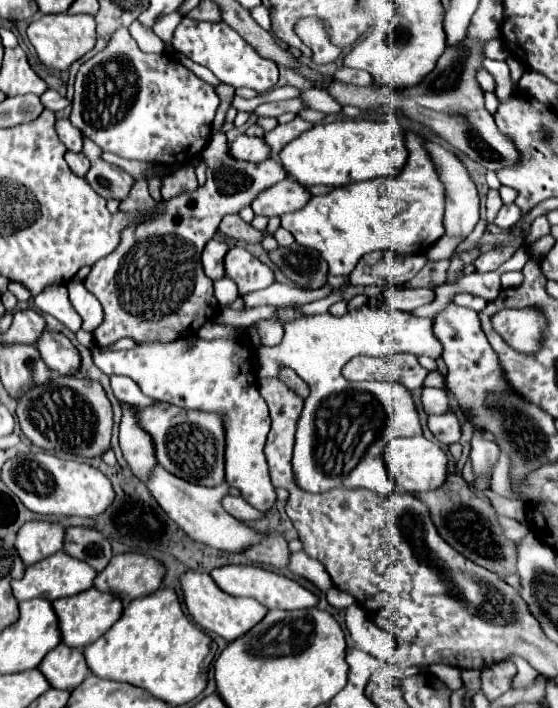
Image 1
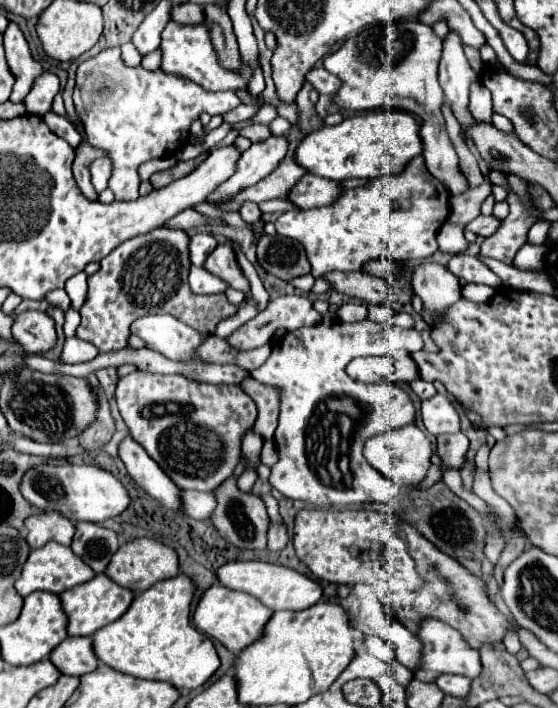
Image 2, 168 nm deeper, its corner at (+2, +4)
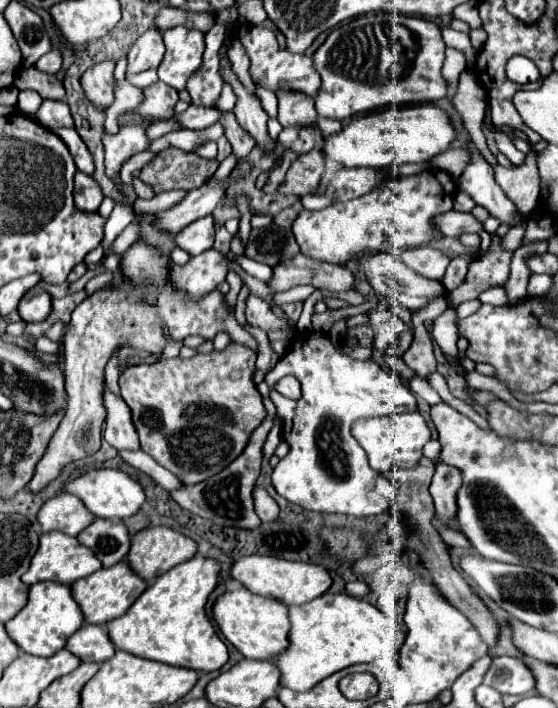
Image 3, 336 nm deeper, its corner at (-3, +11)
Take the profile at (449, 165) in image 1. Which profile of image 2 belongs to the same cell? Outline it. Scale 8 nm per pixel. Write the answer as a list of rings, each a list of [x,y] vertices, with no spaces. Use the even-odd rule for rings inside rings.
[[[406,20],[406,24],[382,26],[382,32],[376,36],[368,34],[366,28],[348,36],[348,40],[344,40],[334,54],[322,60],[322,66],[342,82],[332,98],[340,112],[394,108],[418,116],[422,122],[420,136],[424,142],[422,156],[426,160],[426,168],[450,190],[452,196],[456,196],[468,188],[468,182],[460,174],[458,156],[446,134],[440,112],[444,102],[444,92],[438,84],[438,62],[442,54],[440,44],[440,38],[430,26],[416,20]]]

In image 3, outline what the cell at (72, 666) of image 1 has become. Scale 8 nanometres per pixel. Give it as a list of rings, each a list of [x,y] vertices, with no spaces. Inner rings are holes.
[[[83,625],[77,633],[73,633],[73,637],[69,637],[65,649],[85,663],[103,663],[115,653],[105,625]]]

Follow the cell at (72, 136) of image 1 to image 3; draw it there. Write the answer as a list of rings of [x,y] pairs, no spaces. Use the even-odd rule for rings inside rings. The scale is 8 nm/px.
[[[45,99],[41,109],[37,111],[37,119],[47,129],[61,129],[61,127],[73,127],[73,117],[69,113],[69,105],[65,101],[51,101]]]

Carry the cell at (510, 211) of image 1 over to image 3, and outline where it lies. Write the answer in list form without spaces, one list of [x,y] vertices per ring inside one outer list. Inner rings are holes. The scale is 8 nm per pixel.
[[[449,211],[441,217],[437,217],[439,229],[447,237],[459,237],[461,233],[481,233],[483,223],[479,223],[471,213],[459,213],[459,211]]]

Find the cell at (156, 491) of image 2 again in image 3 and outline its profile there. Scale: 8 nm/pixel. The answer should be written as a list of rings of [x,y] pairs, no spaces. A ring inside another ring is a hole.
[[[109,389],[105,391],[105,405],[107,405],[107,419],[105,419],[105,433],[103,437],[113,445],[117,451],[137,451],[141,449],[137,431],[131,421],[129,407]]]

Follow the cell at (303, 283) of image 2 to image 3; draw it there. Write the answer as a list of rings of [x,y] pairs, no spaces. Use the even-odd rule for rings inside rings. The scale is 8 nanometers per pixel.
[[[229,251],[227,255],[231,257],[231,261],[235,261],[237,265],[241,265],[245,273],[249,273],[249,275],[253,275],[253,277],[261,279],[261,281],[269,281],[269,277],[273,275],[273,269],[271,269],[269,265],[263,265],[263,263],[257,263],[257,261],[253,261],[253,259],[245,257],[245,255],[239,255],[239,257],[235,257],[235,255],[231,253],[231,251]]]

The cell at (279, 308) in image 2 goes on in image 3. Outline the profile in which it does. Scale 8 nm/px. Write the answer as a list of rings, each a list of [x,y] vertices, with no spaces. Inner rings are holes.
[[[229,343],[223,351],[191,359],[163,359],[153,365],[127,367],[119,377],[121,397],[131,409],[141,449],[161,467],[195,485],[221,473],[237,459],[253,429],[265,419],[263,397],[253,383],[257,353]]]

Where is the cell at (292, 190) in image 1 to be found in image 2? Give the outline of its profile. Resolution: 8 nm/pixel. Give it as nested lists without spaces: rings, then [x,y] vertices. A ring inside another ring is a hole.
[[[306,174],[292,188],[288,200],[292,200],[302,210],[322,208],[322,206],[328,206],[328,204],[336,202],[336,198],[340,196],[342,190],[344,190],[342,182],[320,178],[320,176],[314,176],[314,174]]]

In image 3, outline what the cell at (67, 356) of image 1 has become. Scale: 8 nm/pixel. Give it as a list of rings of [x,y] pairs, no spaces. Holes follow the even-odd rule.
[[[33,287],[19,303],[19,315],[25,323],[43,323],[51,315],[51,297],[45,289]]]

